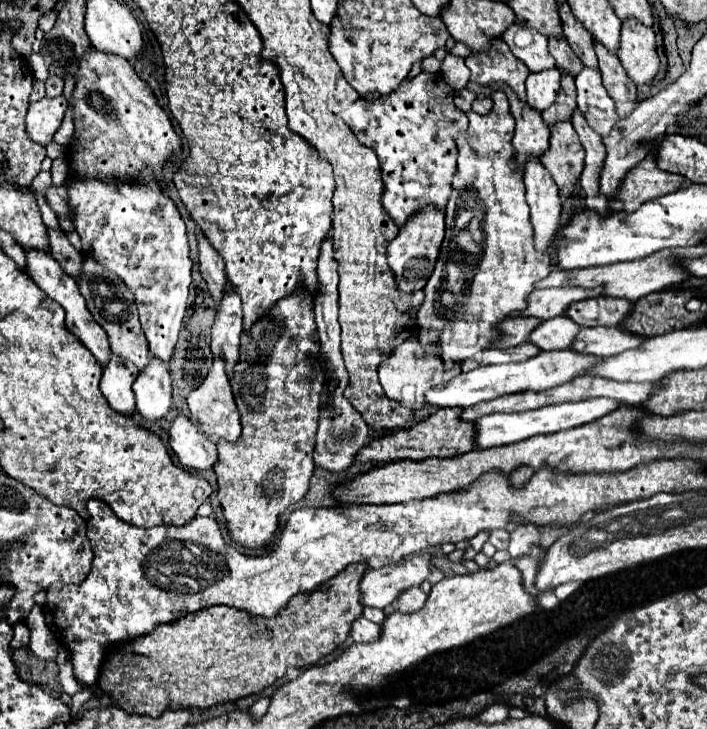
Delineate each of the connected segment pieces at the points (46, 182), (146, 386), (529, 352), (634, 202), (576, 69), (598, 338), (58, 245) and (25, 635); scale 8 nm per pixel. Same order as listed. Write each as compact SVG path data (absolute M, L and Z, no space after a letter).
M41 172L41 174L35 176L35 180L33 180L33 184L31 184L31 190L33 190L33 194L37 196L37 204L47 202L47 200L45 200L45 192L49 190L49 186L51 186L51 174L49 174L49 172Z
M151 358L135 378L135 406L145 420L159 420L171 408L171 378L167 364Z
M527 342L527 344L519 344L515 348L509 348L507 352L511 354L511 360L513 362L523 362L523 360L529 360L529 358L537 356L541 350L537 346L533 346L531 342Z
M649 152L647 158L625 176L615 200L623 204L623 210L633 212L647 200L675 192L677 188L681 188L683 180L683 176L659 170L655 164L655 152Z
M549 36L549 52L561 70L567 70L571 76L577 76L581 72L581 60L575 56L575 52L567 44L565 36L561 36L561 38Z
M581 328L575 344L571 344L571 350L575 352L587 352L593 356L615 356L625 350L637 348L645 340L623 330L623 328Z
M47 228L47 236L49 236L51 256L61 264L61 268L63 268L69 276L77 276L79 270L81 270L83 254L71 246L71 242L67 240L67 236L65 236L63 230Z
M23 622L15 624L13 632L15 634L11 638L11 648L25 648L25 646L29 646L29 628Z

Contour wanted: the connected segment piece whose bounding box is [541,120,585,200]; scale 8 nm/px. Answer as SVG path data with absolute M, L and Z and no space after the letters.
M567 120L563 124L555 124L555 128L551 128L549 148L543 152L541 162L559 186L561 200L567 200L573 192L583 170L583 158L585 152L579 144L579 138L575 136L573 126Z

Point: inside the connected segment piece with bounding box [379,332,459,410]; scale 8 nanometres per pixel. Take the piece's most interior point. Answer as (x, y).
(411, 370)

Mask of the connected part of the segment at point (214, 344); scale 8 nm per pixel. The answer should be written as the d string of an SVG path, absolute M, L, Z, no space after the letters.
M227 284L227 296L223 296L223 304L217 306L217 316L211 326L211 350L215 356L225 360L229 372L239 360L239 336L243 330L243 308L239 296L233 292L231 284Z

